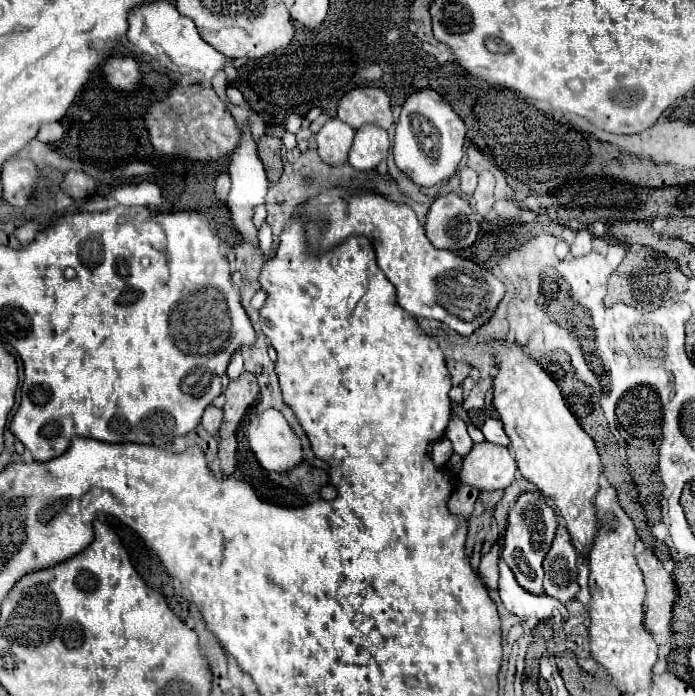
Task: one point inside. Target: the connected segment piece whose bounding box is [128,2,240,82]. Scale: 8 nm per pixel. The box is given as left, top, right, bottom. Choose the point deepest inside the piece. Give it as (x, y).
(157, 29)

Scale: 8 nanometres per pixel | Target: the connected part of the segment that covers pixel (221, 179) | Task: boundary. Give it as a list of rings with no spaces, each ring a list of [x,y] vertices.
[[[222,172],[222,174],[216,178],[216,198],[218,198],[218,200],[226,200],[228,190],[230,190],[230,176],[228,176],[226,172]]]

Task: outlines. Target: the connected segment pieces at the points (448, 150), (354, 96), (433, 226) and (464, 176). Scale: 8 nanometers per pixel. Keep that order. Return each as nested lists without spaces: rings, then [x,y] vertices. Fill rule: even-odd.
[[[416,90],[402,106],[394,134],[394,162],[422,188],[448,180],[464,152],[464,122],[436,90]]]
[[[354,88],[338,102],[338,118],[358,130],[360,126],[374,124],[384,130],[392,126],[390,98],[382,88]]]
[[[442,194],[432,202],[424,230],[436,248],[462,250],[474,244],[478,222],[464,198],[458,194]]]
[[[462,168],[460,170],[460,190],[464,196],[470,196],[476,188],[478,182],[478,174],[472,168]]]

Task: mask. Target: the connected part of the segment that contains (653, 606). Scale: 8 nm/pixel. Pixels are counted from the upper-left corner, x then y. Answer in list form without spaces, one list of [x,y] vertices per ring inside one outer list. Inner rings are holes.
[[[652,550],[638,554],[638,566],[644,574],[646,598],[644,598],[644,626],[654,636],[654,628],[664,628],[662,644],[670,640],[670,618],[672,604],[676,598],[676,586],[672,576],[664,570],[662,562],[654,556]]]

